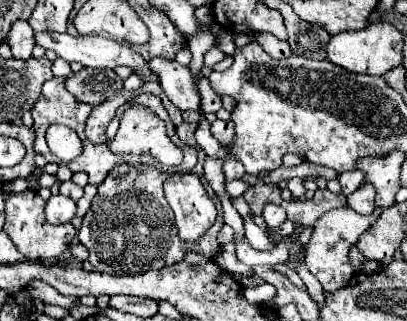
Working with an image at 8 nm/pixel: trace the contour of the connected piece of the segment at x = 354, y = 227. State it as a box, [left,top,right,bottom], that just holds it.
[305,207,383,293]

